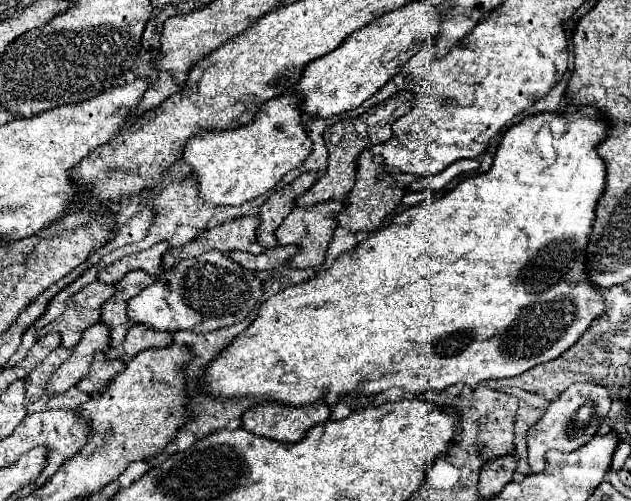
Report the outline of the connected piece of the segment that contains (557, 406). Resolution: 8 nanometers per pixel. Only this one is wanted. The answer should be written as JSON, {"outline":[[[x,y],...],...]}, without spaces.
{"outline":[[[575,383],[565,389],[555,401],[549,403],[543,417],[527,431],[527,449],[529,449],[529,467],[531,473],[541,473],[545,467],[545,453],[547,451],[561,451],[569,453],[577,447],[583,447],[587,439],[597,433],[603,417],[611,407],[611,397],[605,387],[595,383]]]}

